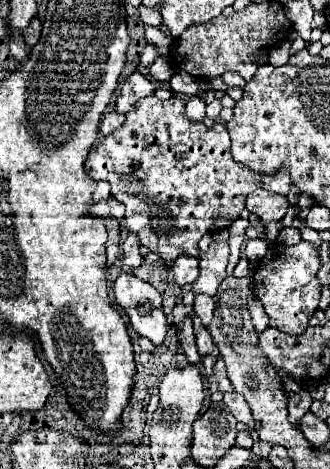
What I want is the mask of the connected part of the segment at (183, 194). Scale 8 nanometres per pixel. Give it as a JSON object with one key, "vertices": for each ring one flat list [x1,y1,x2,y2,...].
{"vertices":[[147,95,135,103,135,107,125,113,125,123,115,129,111,135,103,137,93,145,85,161,87,173,95,181,109,181,111,195,117,197,125,207,125,225,131,233,137,233,141,245,149,251,161,255,165,261,175,261,181,255,197,255,199,239,205,233,213,233,229,227,239,213,245,209,245,197,257,187,273,187,273,193,287,195,291,189,291,179,285,169,277,173,257,173,247,169,241,163,235,163,231,157,231,139,227,127,217,123,215,129,207,129,203,123,191,121,185,115,185,103,179,95,173,95,167,101]]}

